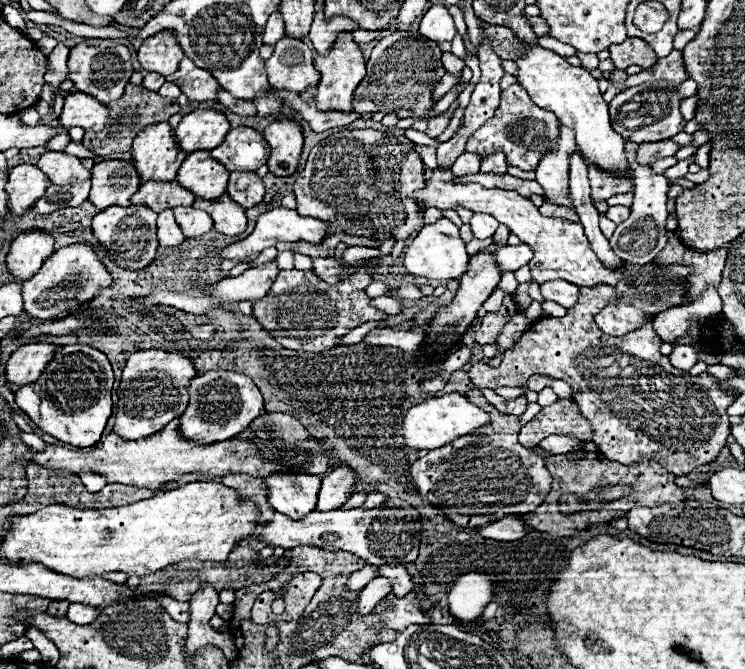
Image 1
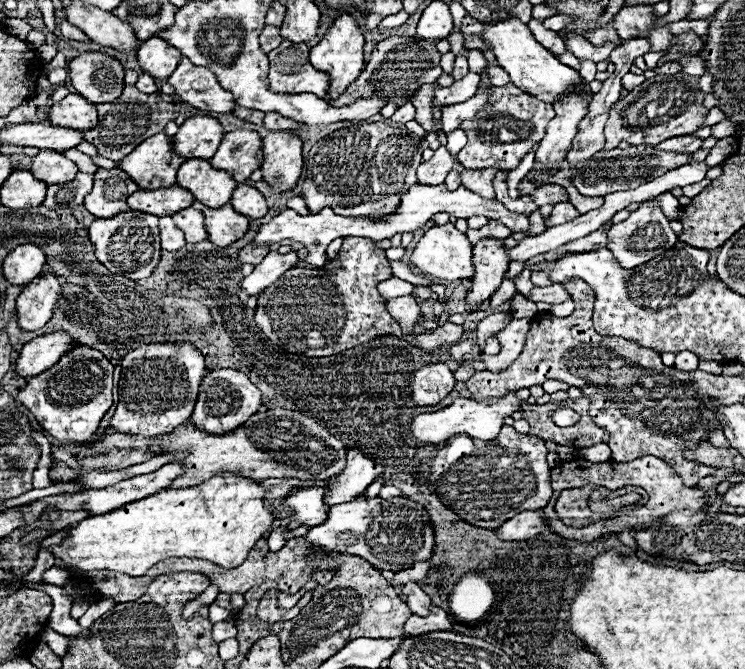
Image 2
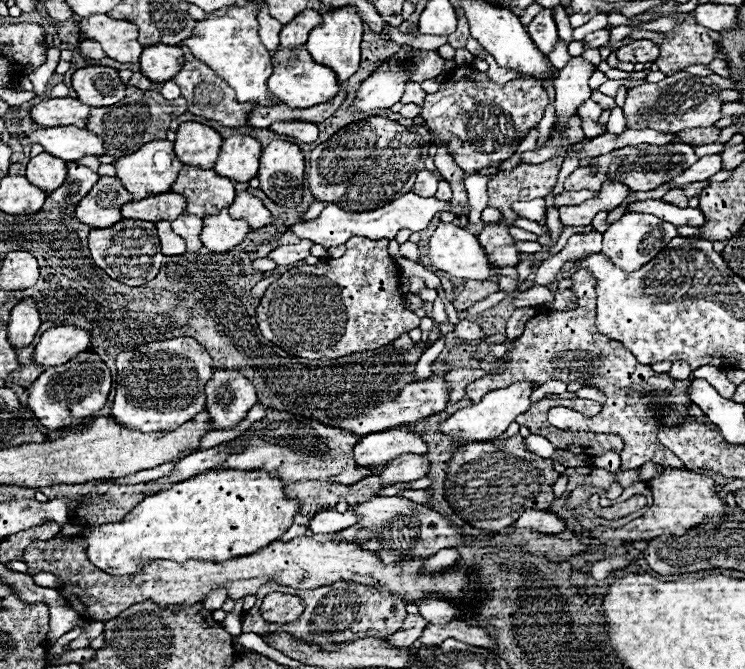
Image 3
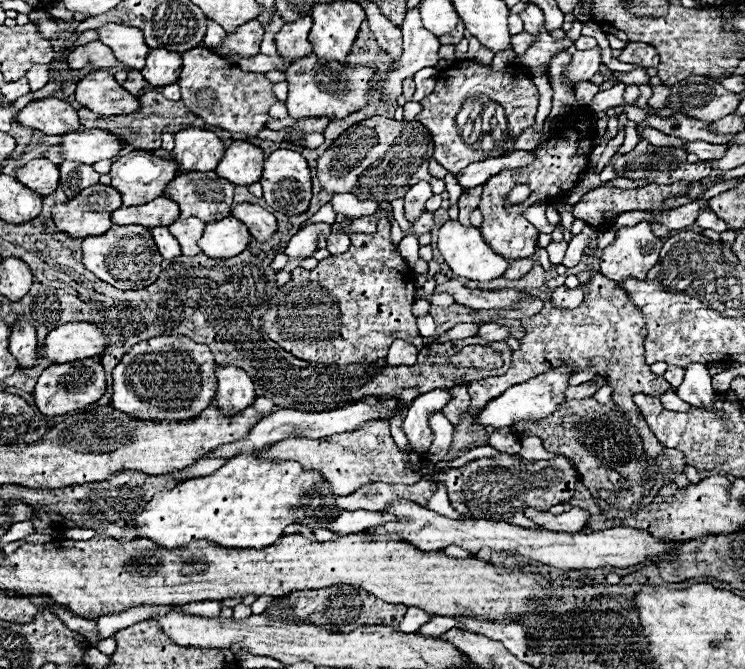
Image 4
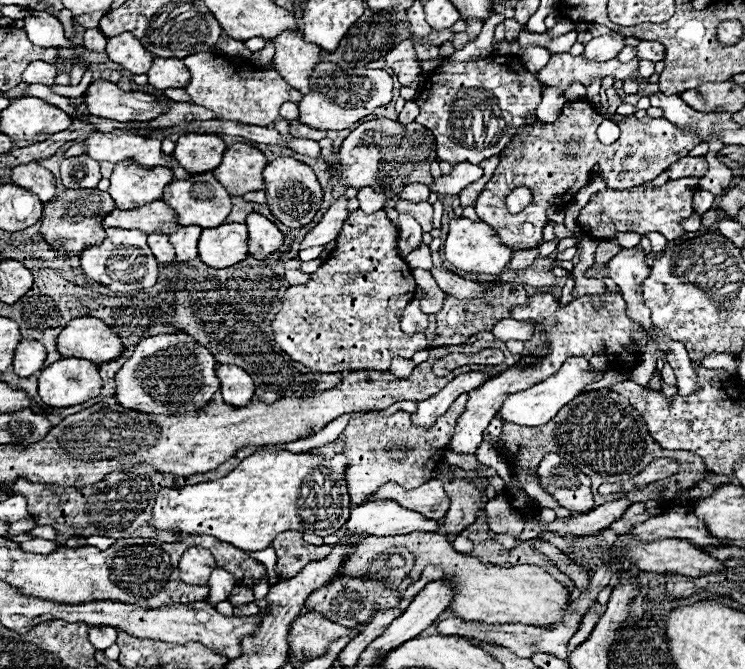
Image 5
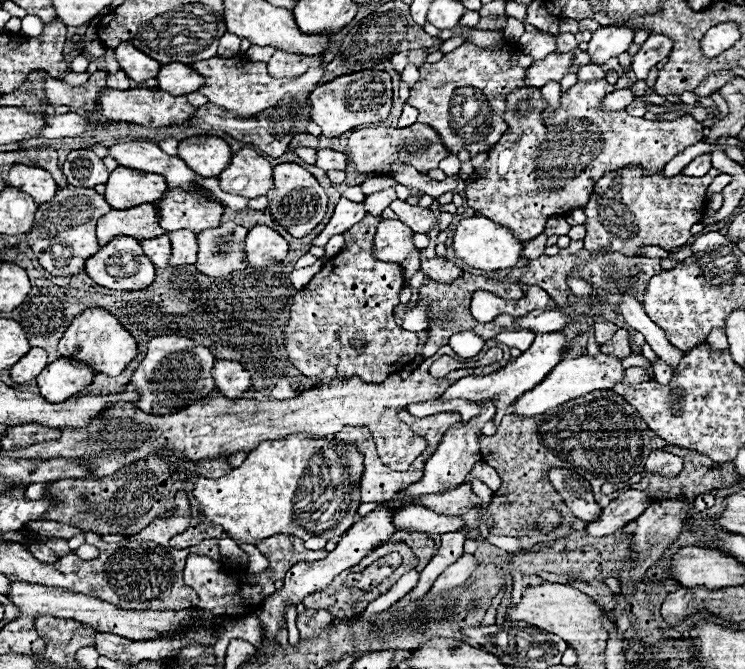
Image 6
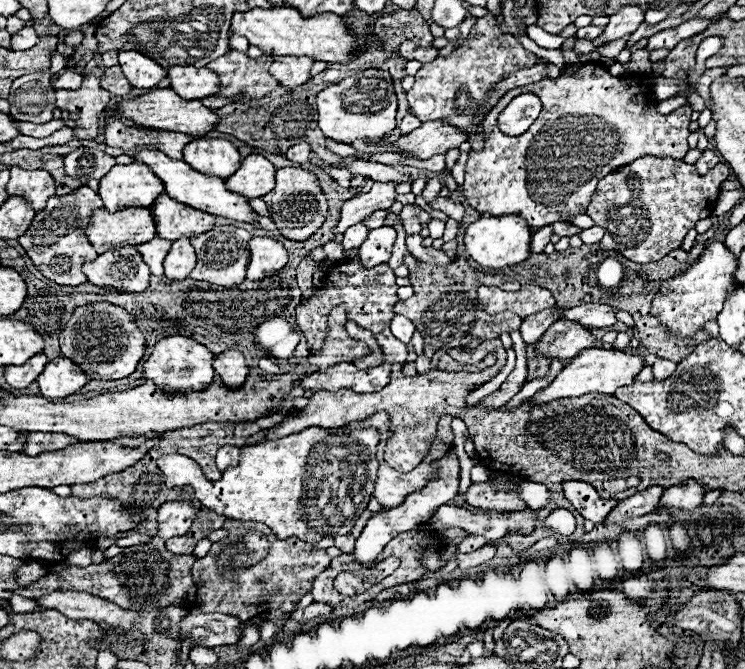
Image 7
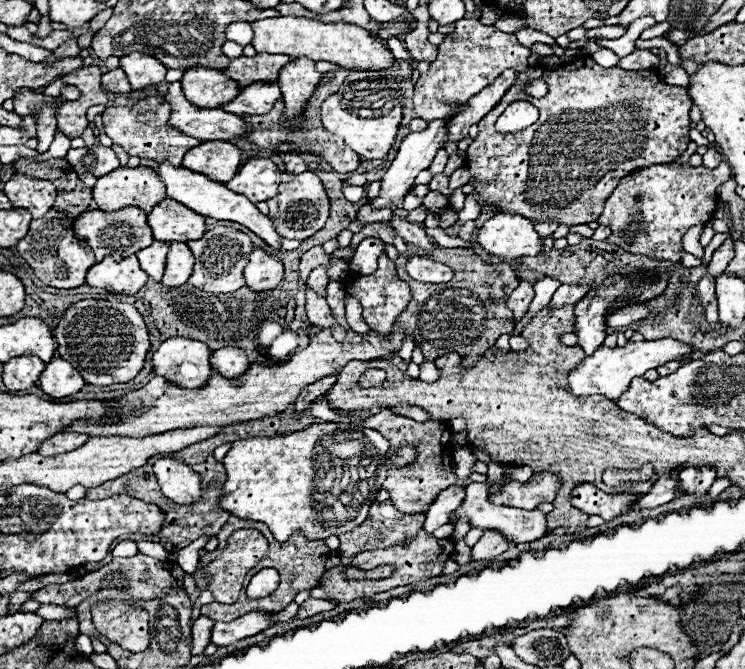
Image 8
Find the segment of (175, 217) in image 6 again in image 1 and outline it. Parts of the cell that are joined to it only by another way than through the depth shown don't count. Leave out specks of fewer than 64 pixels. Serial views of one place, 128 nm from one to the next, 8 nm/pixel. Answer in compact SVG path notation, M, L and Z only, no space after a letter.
M210 152L188 154L178 170L178 184L204 200L214 200L226 192L230 172L210 158Z

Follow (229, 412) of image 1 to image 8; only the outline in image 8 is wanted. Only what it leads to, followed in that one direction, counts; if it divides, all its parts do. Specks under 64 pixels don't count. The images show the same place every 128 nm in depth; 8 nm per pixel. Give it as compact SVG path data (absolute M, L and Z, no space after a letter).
M240 348L214 350L212 358L210 358L210 364L224 378L238 378L238 376L242 376L250 368L246 352L240 350Z

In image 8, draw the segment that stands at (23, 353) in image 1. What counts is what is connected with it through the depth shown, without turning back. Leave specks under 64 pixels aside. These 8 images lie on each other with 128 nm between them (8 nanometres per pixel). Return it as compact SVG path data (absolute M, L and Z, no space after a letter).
M82 300L66 308L56 330L58 354L94 386L130 382L142 368L150 350L150 332L134 306L120 300Z

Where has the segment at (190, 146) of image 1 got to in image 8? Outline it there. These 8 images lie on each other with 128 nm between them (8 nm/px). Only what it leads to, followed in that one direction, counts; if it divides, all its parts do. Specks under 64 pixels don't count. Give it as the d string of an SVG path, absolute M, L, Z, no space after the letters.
M222 140L204 142L196 148L190 148L190 152L186 152L182 166L186 166L192 172L208 176L210 180L226 184L230 182L230 178L234 178L234 174L242 164L240 154L242 152L230 142Z

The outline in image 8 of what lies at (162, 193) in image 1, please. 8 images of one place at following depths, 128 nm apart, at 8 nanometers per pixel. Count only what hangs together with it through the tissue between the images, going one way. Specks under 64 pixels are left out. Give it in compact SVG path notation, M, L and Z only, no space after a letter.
M122 208L116 212L104 212L104 210L88 210L82 212L74 224L74 234L78 240L84 240L96 254L96 260L100 262L106 254L114 254L120 252L124 256L128 254L136 254L138 250L150 246L150 242L154 242L152 238L152 230L146 222L146 212L138 210L138 208Z

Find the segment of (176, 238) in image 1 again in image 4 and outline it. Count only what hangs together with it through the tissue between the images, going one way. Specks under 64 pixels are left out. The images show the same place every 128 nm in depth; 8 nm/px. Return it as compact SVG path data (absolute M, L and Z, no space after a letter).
M158 226L158 228L152 228L150 232L152 232L152 236L154 236L154 242L156 242L158 252L160 252L160 256L162 256L162 258L172 260L172 258L180 256L180 246L178 246L176 238L168 232L168 228Z

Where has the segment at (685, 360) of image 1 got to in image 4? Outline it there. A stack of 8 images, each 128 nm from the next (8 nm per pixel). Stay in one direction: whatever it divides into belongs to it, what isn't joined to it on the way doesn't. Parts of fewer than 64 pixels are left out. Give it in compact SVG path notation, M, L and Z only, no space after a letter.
M668 366L668 370L664 372L664 378L672 388L678 388L684 378L684 370L680 366Z

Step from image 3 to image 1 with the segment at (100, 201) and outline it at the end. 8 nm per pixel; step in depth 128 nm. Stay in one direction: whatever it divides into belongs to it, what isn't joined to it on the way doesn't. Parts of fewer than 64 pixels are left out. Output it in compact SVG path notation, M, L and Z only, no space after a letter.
M104 160L92 168L90 202L102 212L110 206L130 206L130 194L138 190L140 178L130 160Z

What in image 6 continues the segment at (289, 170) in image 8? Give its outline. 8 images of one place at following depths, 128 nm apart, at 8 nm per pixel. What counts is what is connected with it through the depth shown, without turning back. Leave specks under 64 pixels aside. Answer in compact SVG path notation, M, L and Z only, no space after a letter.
M296 134L296 138L290 142L290 150L294 148L318 148L318 136Z

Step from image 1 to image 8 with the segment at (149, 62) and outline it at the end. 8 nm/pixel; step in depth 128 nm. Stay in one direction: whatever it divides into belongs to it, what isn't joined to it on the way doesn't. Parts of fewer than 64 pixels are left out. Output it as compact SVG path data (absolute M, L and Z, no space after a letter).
M190 68L180 82L186 98L198 108L220 108L222 104L232 102L242 90L238 82L212 68Z

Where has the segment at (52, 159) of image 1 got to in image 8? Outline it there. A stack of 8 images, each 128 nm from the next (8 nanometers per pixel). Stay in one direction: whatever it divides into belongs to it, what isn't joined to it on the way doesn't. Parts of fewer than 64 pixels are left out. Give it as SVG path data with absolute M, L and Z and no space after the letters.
M14 174L8 182L4 182L4 194L10 198L12 208L26 208L32 218L38 220L54 206L56 186L48 180Z

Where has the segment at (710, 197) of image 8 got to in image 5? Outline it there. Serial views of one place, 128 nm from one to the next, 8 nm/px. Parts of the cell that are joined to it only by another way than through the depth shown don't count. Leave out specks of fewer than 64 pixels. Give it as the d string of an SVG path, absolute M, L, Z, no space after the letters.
M678 178L674 182L666 182L664 186L634 186L626 190L600 190L596 192L590 202L580 210L578 226L580 230L596 240L610 240L622 232L636 232L640 236L648 236L652 232L662 234L668 242L678 240L686 234L682 220L690 218L694 208L692 200L694 194L700 190L700 178Z

